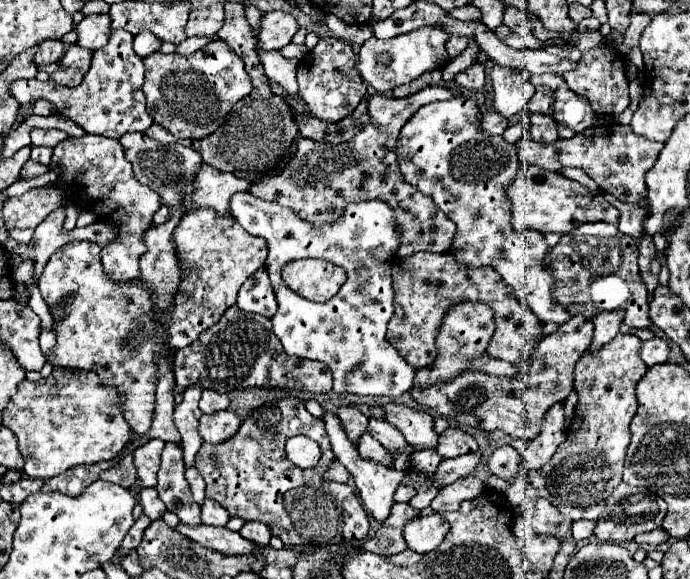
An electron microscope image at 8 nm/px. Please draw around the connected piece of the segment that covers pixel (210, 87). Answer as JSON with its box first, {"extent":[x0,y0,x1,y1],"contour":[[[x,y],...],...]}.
{"extent":[143,39,251,139],"contour":[[[217,39],[195,51],[189,57],[153,53],[143,59],[147,109],[155,123],[171,131],[177,139],[203,139],[209,137],[223,121],[231,107],[251,93],[251,79],[245,65],[231,51],[231,47]]]}

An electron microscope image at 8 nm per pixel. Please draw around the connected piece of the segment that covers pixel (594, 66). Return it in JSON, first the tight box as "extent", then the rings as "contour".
{"extent":[563,43,629,115],"contour":[[[601,43],[597,47],[591,47],[587,51],[583,51],[581,61],[577,63],[577,67],[569,73],[563,75],[567,87],[577,93],[579,97],[585,97],[595,113],[603,113],[603,115],[619,115],[627,109],[629,105],[629,81],[625,75],[625,67],[623,61],[619,61],[619,53],[615,51],[613,45],[609,43]]]}

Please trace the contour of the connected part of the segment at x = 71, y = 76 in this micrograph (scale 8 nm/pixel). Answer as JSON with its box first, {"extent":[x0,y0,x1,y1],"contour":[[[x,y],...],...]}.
{"extent":[51,45,93,85],"contour":[[[69,45],[65,55],[59,61],[61,63],[59,71],[51,73],[51,79],[61,85],[79,85],[83,75],[89,69],[91,55],[93,55],[93,51],[89,51],[89,49],[81,49],[79,45]]]}

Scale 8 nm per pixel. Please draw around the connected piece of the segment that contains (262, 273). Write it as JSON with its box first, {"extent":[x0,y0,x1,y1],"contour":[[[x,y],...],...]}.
{"extent":[237,267,277,317],"contour":[[[265,267],[257,269],[253,277],[249,277],[243,287],[239,289],[239,297],[237,297],[237,305],[243,311],[251,311],[251,313],[259,313],[265,317],[273,317],[277,311],[277,301],[273,295],[273,287],[269,283],[267,271]]]}

